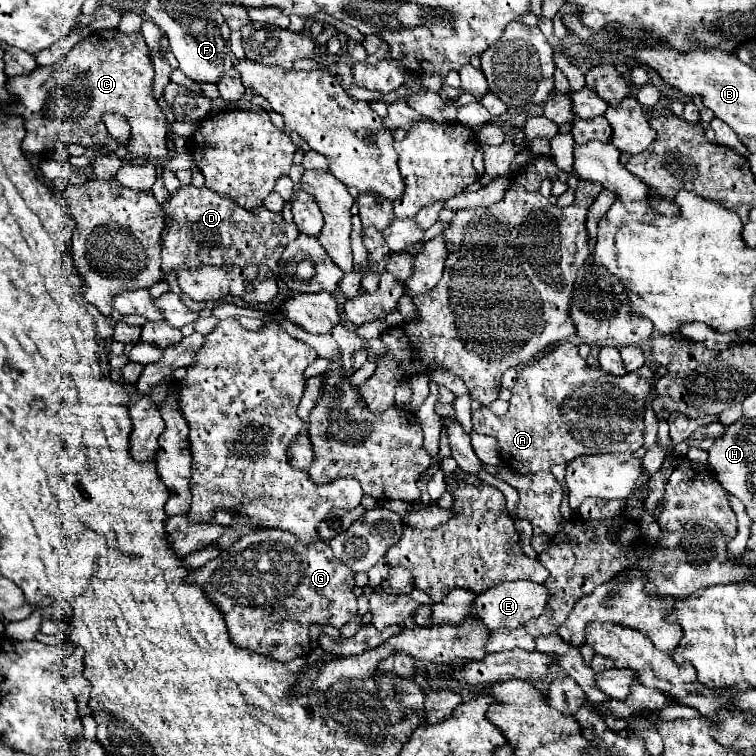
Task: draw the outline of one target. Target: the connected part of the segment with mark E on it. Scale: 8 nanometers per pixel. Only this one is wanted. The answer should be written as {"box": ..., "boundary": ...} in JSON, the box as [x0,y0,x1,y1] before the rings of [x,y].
{"box":[472,581,548,631],"boundary":[[[510,581],[480,593],[476,597],[476,603],[474,603],[476,609],[472,615],[480,619],[490,631],[496,631],[502,627],[516,629],[516,627],[522,627],[526,621],[538,617],[544,611],[546,601],[548,601],[548,589],[544,585],[538,585],[534,581]]]}

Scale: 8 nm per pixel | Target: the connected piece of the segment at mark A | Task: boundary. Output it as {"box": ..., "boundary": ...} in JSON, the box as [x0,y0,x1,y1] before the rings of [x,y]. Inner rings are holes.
{"box":[472,341,654,495],"boundary":[[[570,341],[558,343],[550,355],[526,367],[514,385],[508,415],[494,417],[486,406],[472,412],[473,429],[492,435],[500,445],[502,463],[520,475],[550,471],[568,495],[564,473],[566,465],[580,455],[624,453],[642,447],[644,409],[654,387],[654,371],[640,367],[624,377],[590,369]]]}

